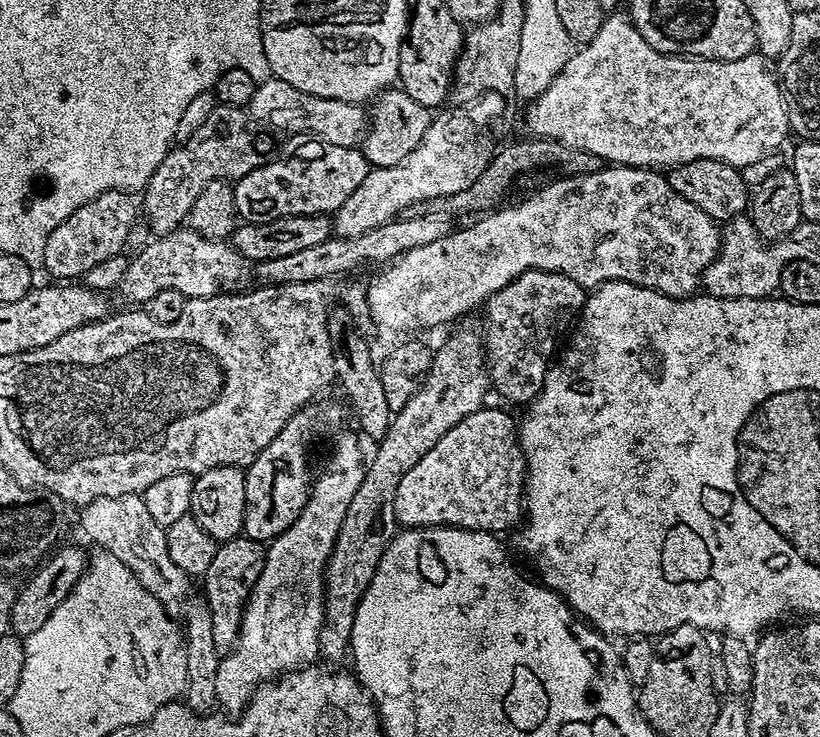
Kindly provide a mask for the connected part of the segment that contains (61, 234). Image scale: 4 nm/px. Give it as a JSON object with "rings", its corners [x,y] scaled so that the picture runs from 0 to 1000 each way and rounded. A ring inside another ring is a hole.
{"rings":[[[134,258],[90,285],[90,290],[85,290],[85,296],[80,296],[61,323],[56,323],[52,368],[59,368],[70,381],[88,383],[102,376],[110,361],[120,361],[120,355],[129,355],[129,350],[148,346],[166,304],[166,293],[168,299],[168,277],[161,271],[165,270],[155,261]]]}

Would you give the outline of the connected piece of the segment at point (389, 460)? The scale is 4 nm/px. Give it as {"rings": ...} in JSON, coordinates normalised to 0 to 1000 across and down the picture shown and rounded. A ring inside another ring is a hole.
{"rings":[[[556,450],[538,472],[530,474],[527,501],[522,512],[517,514],[517,521],[510,529],[510,535],[505,535],[505,540],[500,540],[500,545],[495,545],[490,558],[479,563],[473,586],[457,604],[459,615],[455,619],[452,615],[451,623],[448,626],[441,659],[437,659],[437,665],[432,668],[432,676],[427,678],[427,692],[422,695],[417,719],[412,722],[410,739],[406,741],[405,752],[400,758],[395,806],[395,843],[390,856],[390,883],[394,894],[415,896],[426,883],[432,855],[432,836],[437,822],[466,763],[466,752],[471,752],[473,737],[479,733],[485,720],[480,681],[485,676],[485,654],[490,654],[490,643],[495,643],[495,638],[500,638],[500,632],[515,627],[515,621],[520,616],[524,616],[524,611],[529,611],[529,605],[534,600],[534,594],[539,594],[539,589],[554,583],[554,578],[559,578],[559,573],[563,573],[563,567],[573,567],[573,562],[591,552],[591,537],[596,528],[598,499],[593,493],[593,467],[587,452],[584,456],[580,450]]]}

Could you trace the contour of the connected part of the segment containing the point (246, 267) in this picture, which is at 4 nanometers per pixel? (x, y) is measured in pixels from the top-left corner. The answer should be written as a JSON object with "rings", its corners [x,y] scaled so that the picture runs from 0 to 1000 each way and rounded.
{"rings":[[[228,307],[201,320],[190,320],[165,349],[156,354],[156,365],[149,377],[144,400],[156,415],[179,414],[188,399],[198,393],[217,393],[230,404],[237,402],[262,402],[282,399],[296,392],[302,379],[309,379],[309,360],[282,330],[271,326],[246,323]]]}

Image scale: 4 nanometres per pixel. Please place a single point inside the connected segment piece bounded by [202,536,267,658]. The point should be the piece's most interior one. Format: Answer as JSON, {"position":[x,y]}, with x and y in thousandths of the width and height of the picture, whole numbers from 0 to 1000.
{"position":[279,788]}

